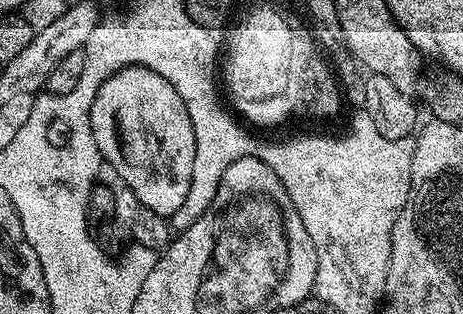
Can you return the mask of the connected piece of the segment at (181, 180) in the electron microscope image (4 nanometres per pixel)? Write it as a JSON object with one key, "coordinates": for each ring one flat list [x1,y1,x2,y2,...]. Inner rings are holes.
{"coordinates":[[131,66,114,72,102,83,90,107,90,129,96,138,96,146,103,161,114,167,118,180,130,188,141,207,156,214,172,218,188,190,192,186,192,166,196,158,196,138,192,130,192,118,168,78,156,74,150,68]]}

